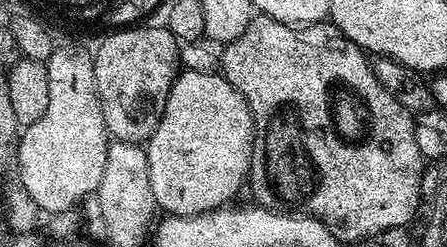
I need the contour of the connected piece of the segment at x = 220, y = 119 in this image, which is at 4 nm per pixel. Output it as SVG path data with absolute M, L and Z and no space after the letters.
M182 69L177 77L173 79L173 87L167 96L167 104L163 108L163 116L145 146L145 155L149 165L149 175L151 176L151 192L155 192L157 205L162 211L165 210L166 215L178 214L179 216L190 218L208 210L219 210L222 206L230 205L238 197L240 186L247 181L249 165L253 159L253 113L247 108L247 100L243 100L240 92L220 73L208 74L207 72L191 72L190 70Z

